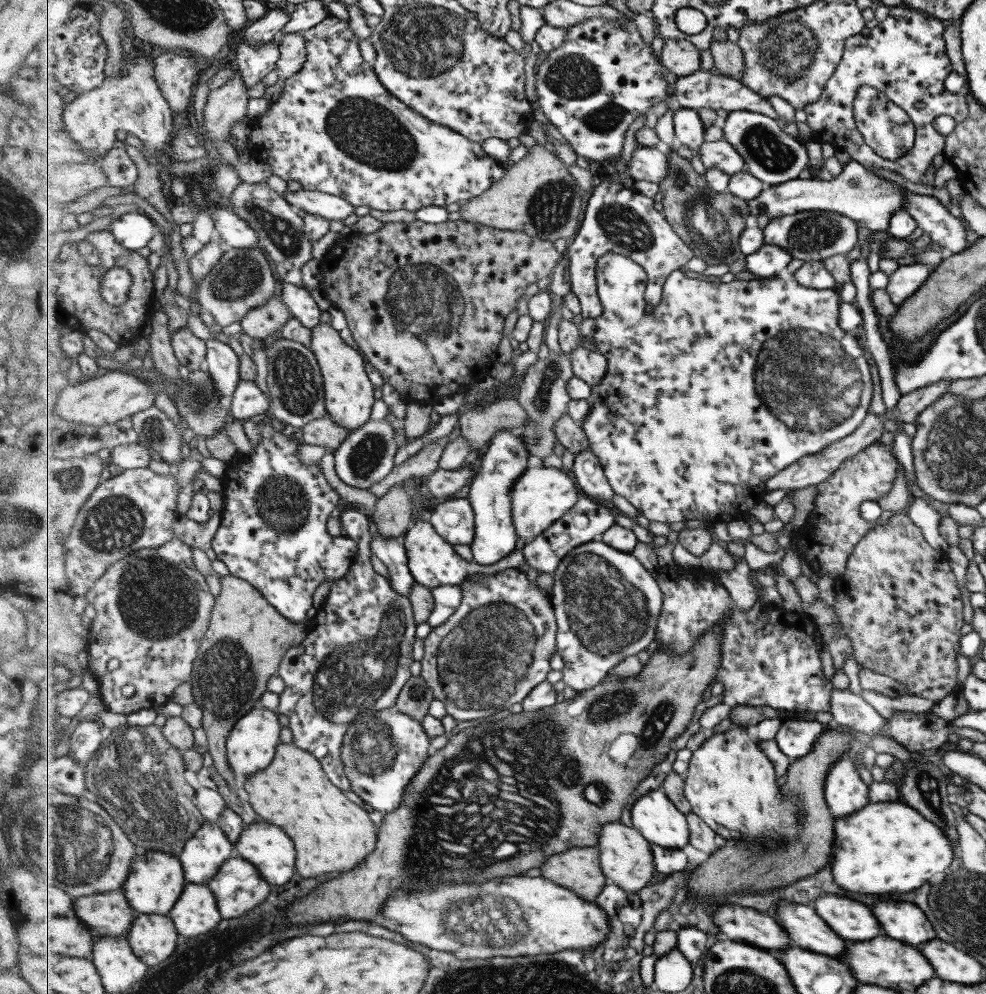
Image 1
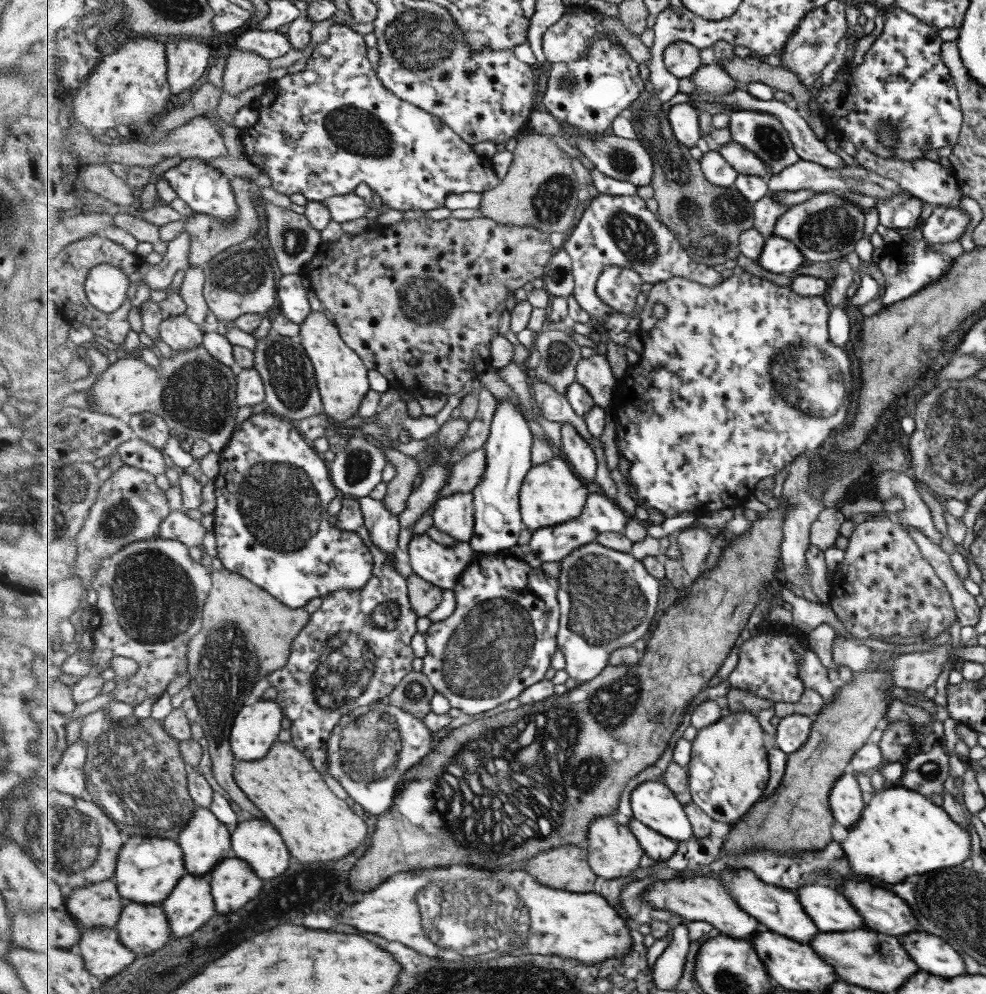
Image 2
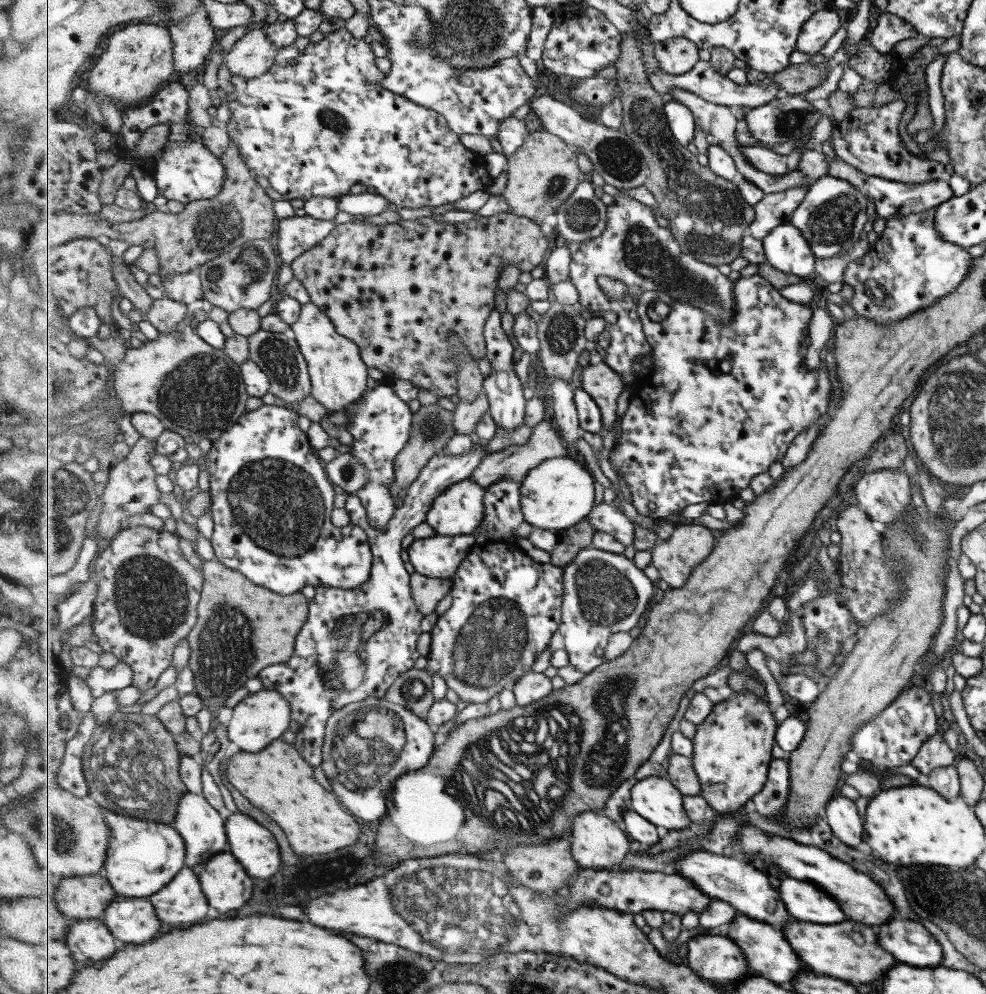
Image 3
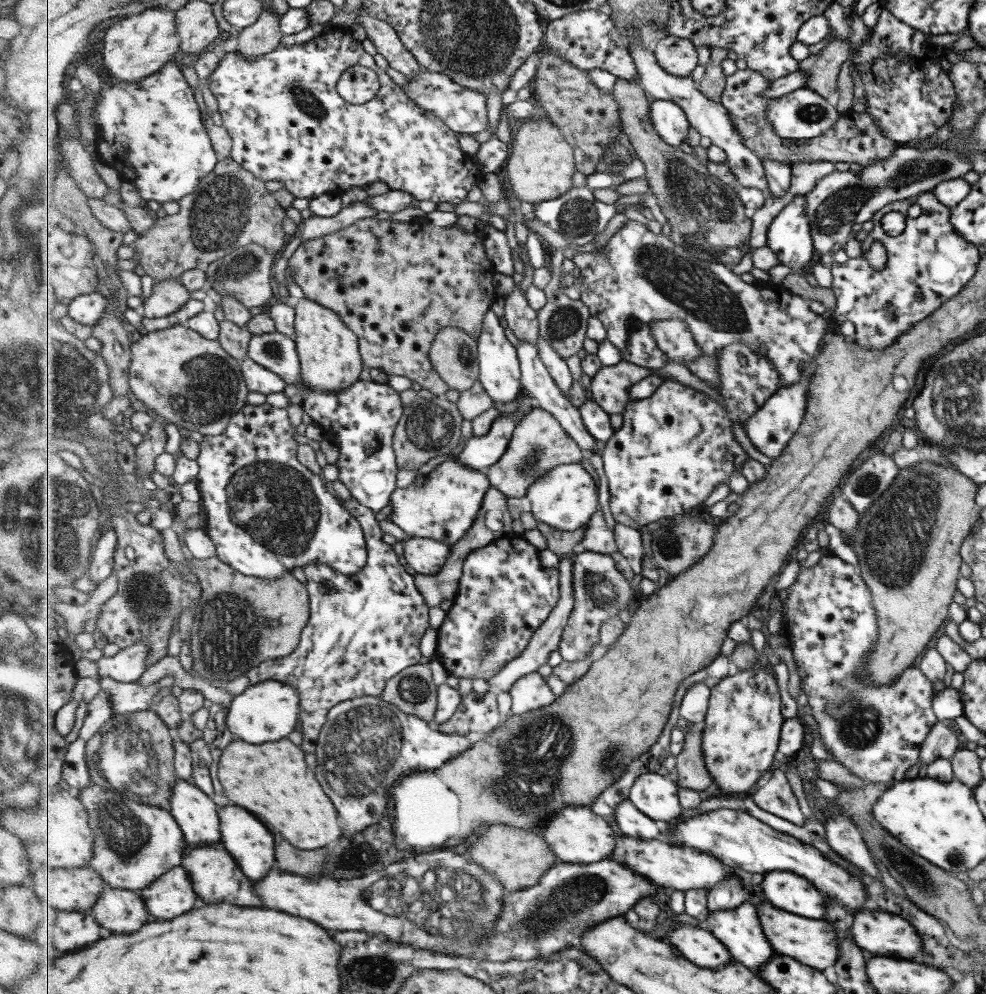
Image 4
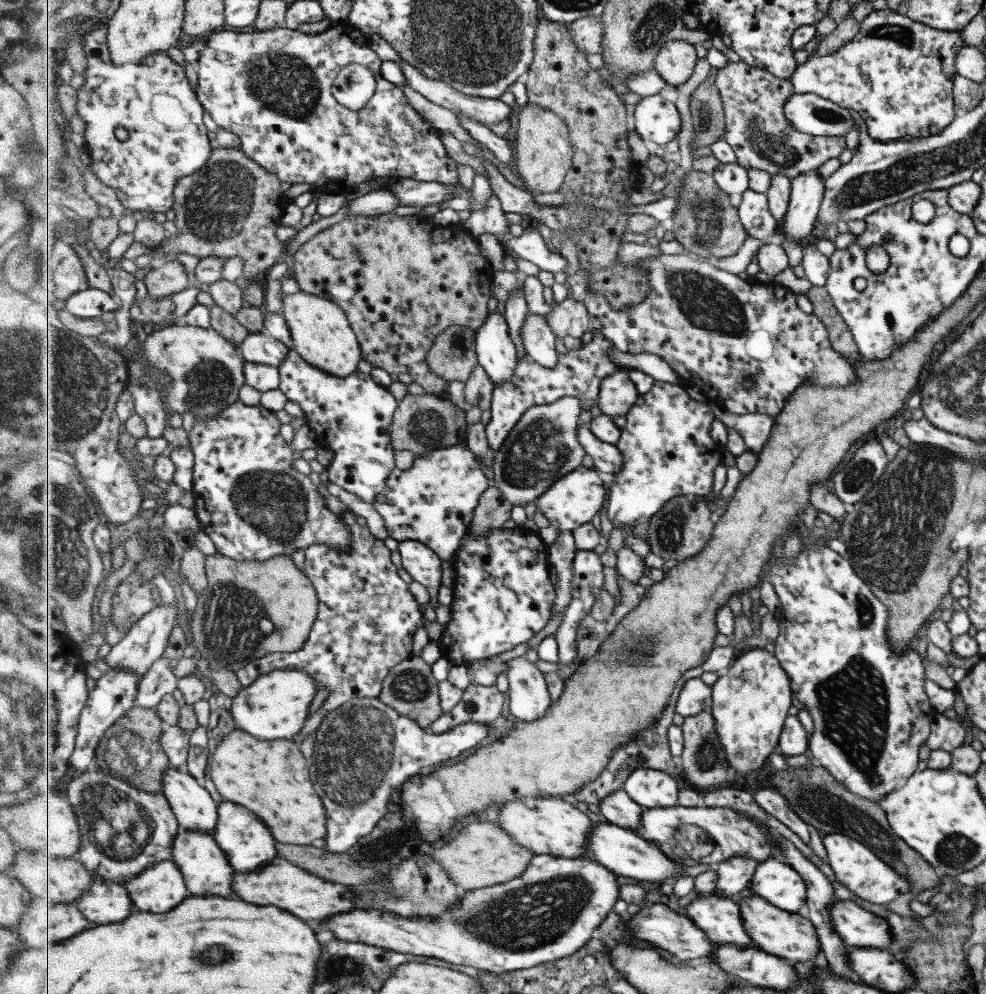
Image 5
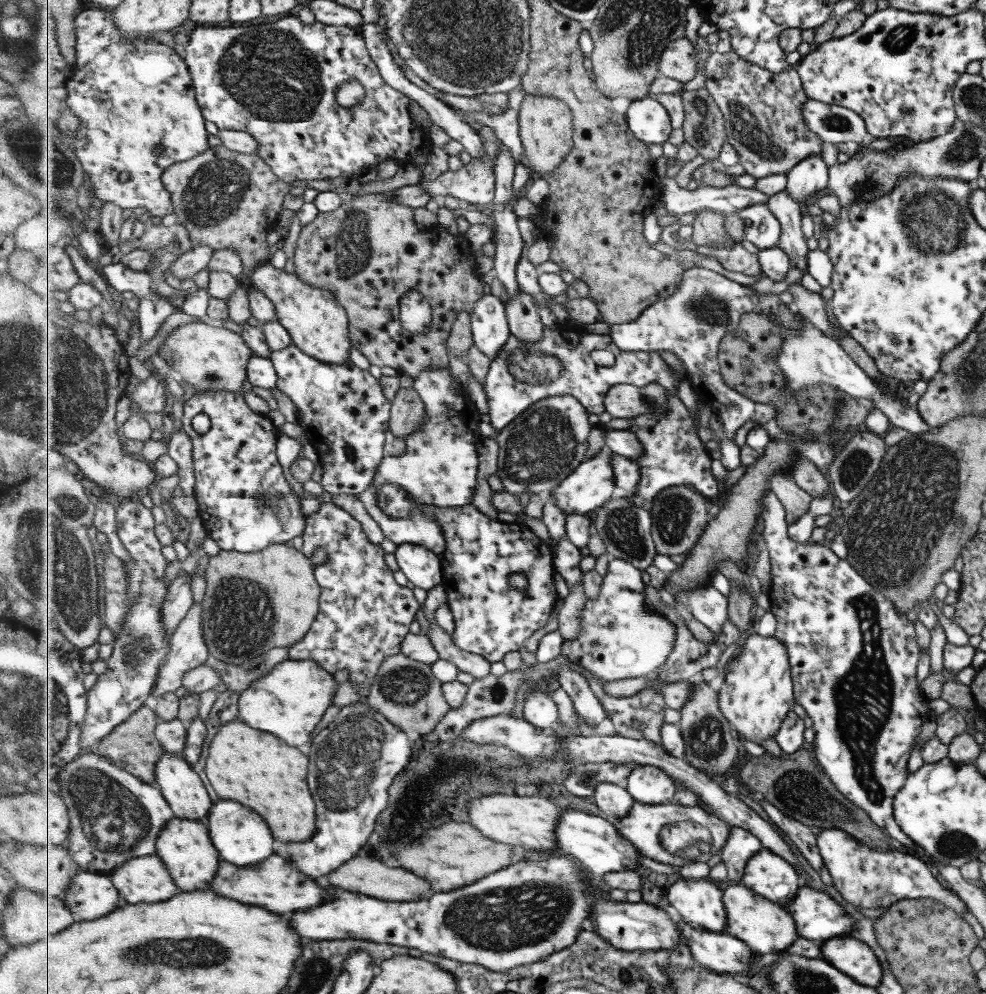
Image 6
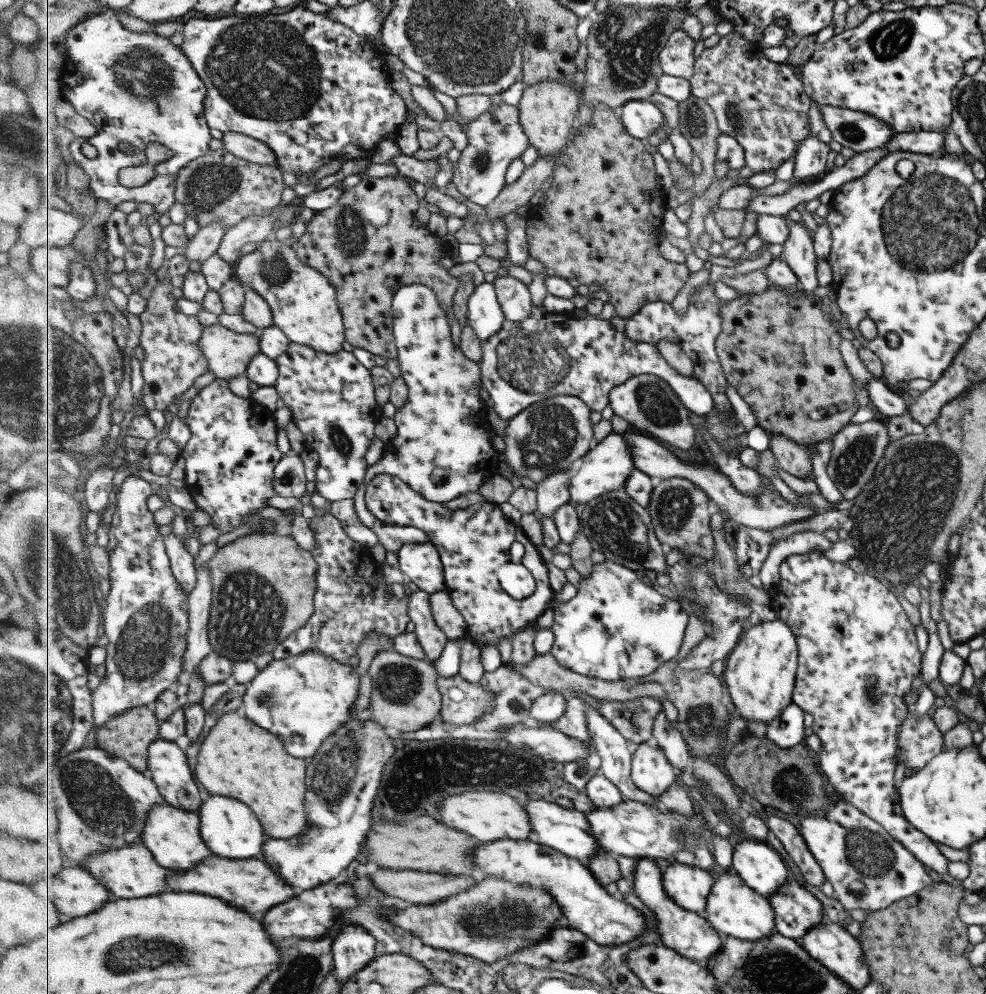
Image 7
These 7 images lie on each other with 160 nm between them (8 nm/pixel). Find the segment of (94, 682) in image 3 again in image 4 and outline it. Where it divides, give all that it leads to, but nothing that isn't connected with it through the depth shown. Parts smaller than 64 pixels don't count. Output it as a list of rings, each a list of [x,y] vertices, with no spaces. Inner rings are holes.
[[[143,635],[140,641],[130,647],[120,649],[115,656],[104,656],[97,662],[99,682],[105,677],[111,677],[124,683],[137,682],[148,667],[146,662],[150,655],[150,644],[148,636]]]

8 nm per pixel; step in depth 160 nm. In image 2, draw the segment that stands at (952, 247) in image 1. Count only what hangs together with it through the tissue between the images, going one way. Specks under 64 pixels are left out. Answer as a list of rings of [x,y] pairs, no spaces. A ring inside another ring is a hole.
[[[799,159],[795,164],[788,166],[780,173],[771,174],[768,176],[767,181],[772,192],[777,192],[778,190],[786,190],[787,192],[811,190],[813,192],[825,193],[826,190],[838,190],[838,192],[860,192],[860,194],[865,196],[889,199],[890,196],[902,191],[893,180],[883,178],[876,172],[863,168],[856,163],[847,165],[844,168],[825,168],[805,159]]]

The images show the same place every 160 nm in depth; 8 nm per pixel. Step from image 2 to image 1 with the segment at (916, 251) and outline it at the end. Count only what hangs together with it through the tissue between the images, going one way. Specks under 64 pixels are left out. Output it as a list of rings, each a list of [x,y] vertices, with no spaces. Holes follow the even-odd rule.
[[[926,264],[899,265],[889,274],[887,284],[884,286],[889,300],[895,306],[901,304],[925,282],[929,274],[929,265]]]

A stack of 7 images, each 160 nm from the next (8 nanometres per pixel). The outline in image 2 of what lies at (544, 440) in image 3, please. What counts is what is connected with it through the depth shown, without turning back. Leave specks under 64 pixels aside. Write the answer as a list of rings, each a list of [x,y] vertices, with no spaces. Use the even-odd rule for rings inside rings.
[[[484,448],[470,452],[452,466],[451,481],[445,489],[441,489],[438,500],[447,496],[472,492],[484,480],[485,470],[488,468],[488,452]]]

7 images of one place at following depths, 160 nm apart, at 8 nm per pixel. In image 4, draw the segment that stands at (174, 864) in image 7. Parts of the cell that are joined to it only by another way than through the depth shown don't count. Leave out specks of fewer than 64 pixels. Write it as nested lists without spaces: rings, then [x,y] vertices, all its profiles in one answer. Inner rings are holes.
[[[223,842],[211,843],[210,845],[189,846],[184,850],[183,866],[188,869],[190,876],[193,876],[193,884],[197,888],[197,894],[209,902],[209,904],[217,904],[221,902],[229,902],[229,904],[239,904],[239,906],[263,906],[261,898],[255,892],[255,882],[249,880],[239,864],[235,862],[235,858],[225,850]]]

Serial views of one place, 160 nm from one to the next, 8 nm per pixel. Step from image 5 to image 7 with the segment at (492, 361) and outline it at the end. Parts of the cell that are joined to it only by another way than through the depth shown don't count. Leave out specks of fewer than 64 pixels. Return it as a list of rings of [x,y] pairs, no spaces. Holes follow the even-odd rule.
[[[494,283],[478,284],[468,302],[468,322],[473,330],[486,341],[502,330],[505,321]]]

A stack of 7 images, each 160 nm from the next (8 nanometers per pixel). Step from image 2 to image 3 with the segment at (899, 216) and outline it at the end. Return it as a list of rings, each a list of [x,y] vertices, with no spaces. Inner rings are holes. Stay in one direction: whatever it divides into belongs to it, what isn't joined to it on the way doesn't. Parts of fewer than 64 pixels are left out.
[[[826,158],[828,169],[826,174],[841,180],[846,180],[852,184],[866,199],[873,202],[874,212],[884,220],[893,217],[896,220],[897,215],[905,216],[909,213],[916,213],[939,206],[943,201],[953,197],[951,188],[947,181],[942,179],[933,179],[921,184],[905,184],[902,182],[893,182],[877,176],[867,176],[865,173],[857,170],[854,166],[843,162],[840,158]]]

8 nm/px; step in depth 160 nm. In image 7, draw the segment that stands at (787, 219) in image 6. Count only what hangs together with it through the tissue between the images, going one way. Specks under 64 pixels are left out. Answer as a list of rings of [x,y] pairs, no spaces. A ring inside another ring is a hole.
[[[790,219],[788,223],[792,233],[789,240],[783,244],[781,257],[791,265],[800,280],[799,284],[810,293],[818,286],[817,276],[815,276],[818,260],[813,253],[811,233],[806,228],[806,224]]]

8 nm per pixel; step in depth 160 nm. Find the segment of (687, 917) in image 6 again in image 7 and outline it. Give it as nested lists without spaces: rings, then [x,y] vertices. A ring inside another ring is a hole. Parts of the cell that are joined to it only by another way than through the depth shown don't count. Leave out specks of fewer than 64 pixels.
[[[671,861],[664,872],[664,887],[678,905],[703,914],[716,881],[715,876],[715,871]]]

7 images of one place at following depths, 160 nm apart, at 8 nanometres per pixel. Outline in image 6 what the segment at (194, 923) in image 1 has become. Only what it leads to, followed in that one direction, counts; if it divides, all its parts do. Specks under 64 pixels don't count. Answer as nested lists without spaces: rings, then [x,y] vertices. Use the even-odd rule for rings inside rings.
[[[157,854],[132,858],[110,875],[120,897],[131,904],[163,902],[181,892]]]

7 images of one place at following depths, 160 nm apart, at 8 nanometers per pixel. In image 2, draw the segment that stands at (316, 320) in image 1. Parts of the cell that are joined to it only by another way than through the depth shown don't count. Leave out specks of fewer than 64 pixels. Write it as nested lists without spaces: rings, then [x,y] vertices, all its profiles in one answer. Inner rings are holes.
[[[301,274],[282,275],[278,286],[278,299],[280,312],[297,324],[303,324],[312,311]]]

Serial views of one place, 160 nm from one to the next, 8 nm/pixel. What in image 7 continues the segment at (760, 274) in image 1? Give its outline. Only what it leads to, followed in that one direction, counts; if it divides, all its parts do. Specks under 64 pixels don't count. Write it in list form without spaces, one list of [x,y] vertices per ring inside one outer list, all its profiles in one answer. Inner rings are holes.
[[[813,135],[807,136],[805,143],[801,143],[795,154],[795,182],[814,183],[826,172],[825,156],[828,148]]]

